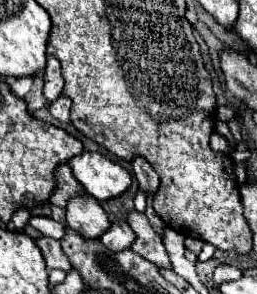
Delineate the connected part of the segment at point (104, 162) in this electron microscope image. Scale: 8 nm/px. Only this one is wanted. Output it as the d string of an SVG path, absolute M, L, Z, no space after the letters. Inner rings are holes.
M81 152L69 160L69 166L85 192L99 202L123 194L131 184L129 172L99 152Z

